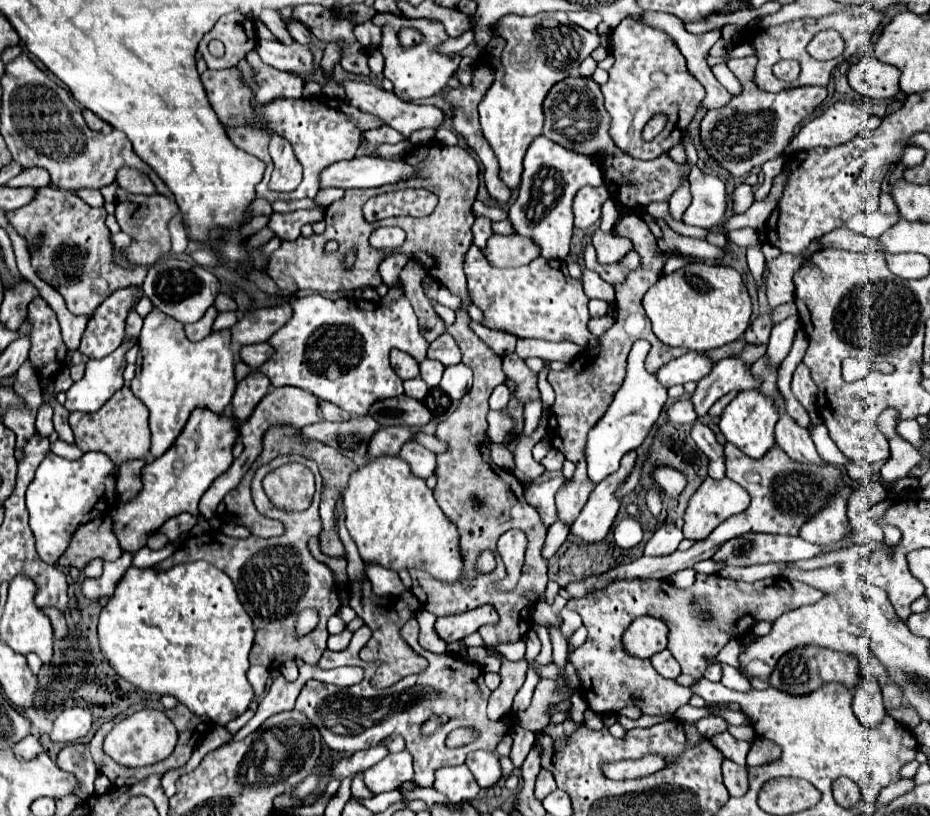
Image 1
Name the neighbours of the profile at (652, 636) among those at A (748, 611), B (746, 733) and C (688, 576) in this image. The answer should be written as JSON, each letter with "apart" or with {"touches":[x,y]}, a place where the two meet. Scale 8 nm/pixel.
{"A":{"touches":[630,624]},"B":"apart","C":"apart"}

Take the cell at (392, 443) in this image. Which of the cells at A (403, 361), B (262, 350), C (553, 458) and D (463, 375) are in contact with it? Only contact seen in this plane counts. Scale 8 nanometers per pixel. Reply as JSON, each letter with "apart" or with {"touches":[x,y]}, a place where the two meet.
{"A":"apart","B":"apart","C":"apart","D":"apart"}

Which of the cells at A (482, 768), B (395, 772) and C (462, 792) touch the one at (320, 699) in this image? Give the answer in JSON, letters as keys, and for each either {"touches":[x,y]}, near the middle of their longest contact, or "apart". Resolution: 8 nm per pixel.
{"A":{"touches":[477,750]},"B":{"touches":[411,757]},"C":{"touches":[435,773]}}

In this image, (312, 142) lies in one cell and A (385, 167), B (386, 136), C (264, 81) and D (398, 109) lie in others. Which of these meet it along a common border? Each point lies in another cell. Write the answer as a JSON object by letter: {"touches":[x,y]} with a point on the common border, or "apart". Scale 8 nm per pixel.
{"A":{"touches":[331,164]},"B":{"touches":[370,129]},"C":{"touches":[277,98]},"D":{"touches":[363,110]}}

